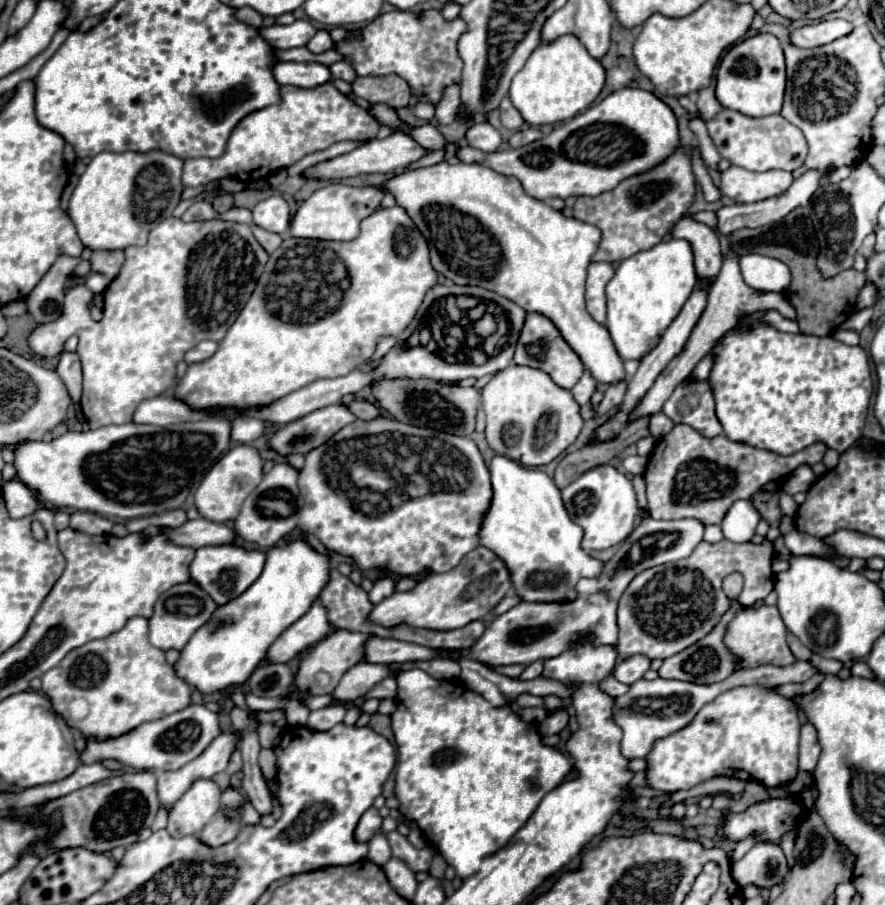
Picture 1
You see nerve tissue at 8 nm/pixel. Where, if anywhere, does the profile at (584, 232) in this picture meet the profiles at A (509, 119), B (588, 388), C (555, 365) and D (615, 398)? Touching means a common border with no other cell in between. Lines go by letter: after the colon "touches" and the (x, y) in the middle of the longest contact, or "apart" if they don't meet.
A: apart
B: touches (592, 375)
C: touches (561, 335)
D: touches (618, 381)

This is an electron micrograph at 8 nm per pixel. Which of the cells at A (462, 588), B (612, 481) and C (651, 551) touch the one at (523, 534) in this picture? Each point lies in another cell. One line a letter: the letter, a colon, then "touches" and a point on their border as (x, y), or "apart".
A: touches (503, 561)
B: touches (574, 522)
C: touches (574, 589)

